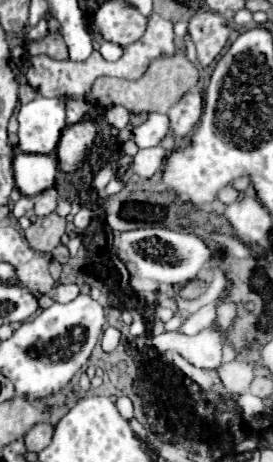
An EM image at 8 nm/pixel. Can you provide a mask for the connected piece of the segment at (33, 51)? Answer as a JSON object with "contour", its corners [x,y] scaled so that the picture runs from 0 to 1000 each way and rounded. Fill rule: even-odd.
{"contour":[[[220,69],[198,74],[168,74],[154,87],[139,91],[110,91],[103,95],[103,117],[110,121],[139,121],[139,117],[168,117],[198,130],[242,130],[249,126],[249,108],[234,95],[234,82]]]}

